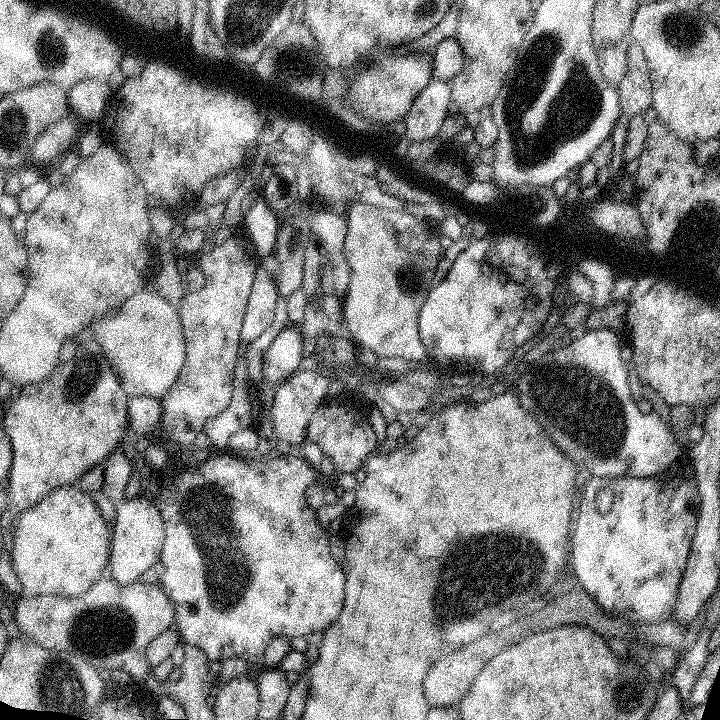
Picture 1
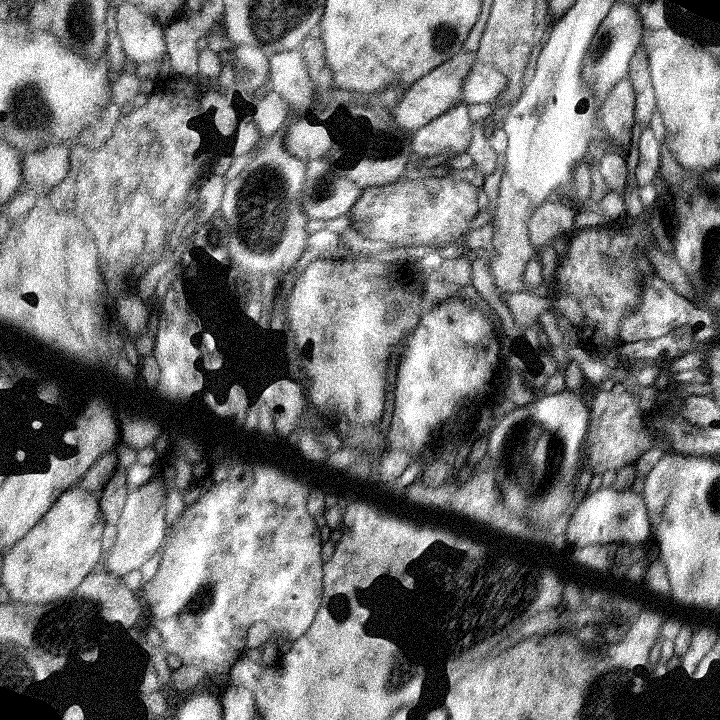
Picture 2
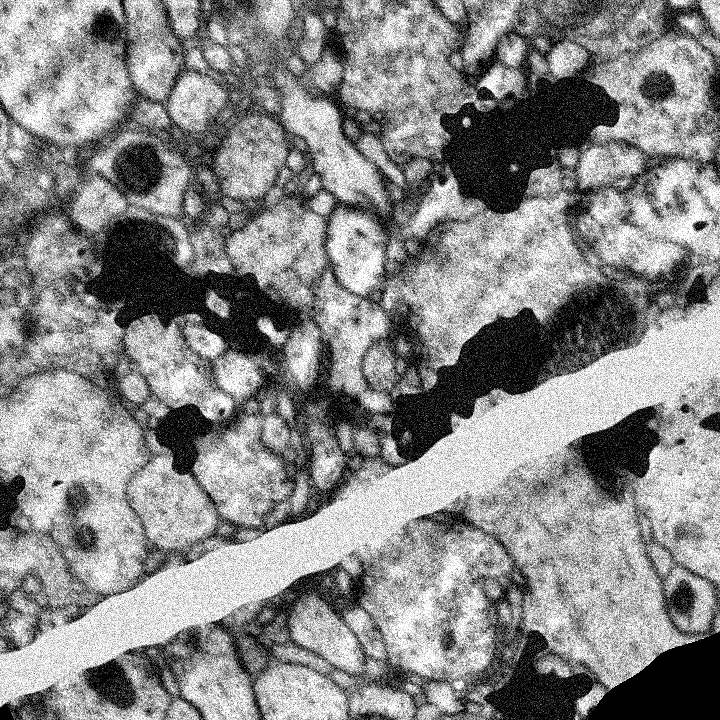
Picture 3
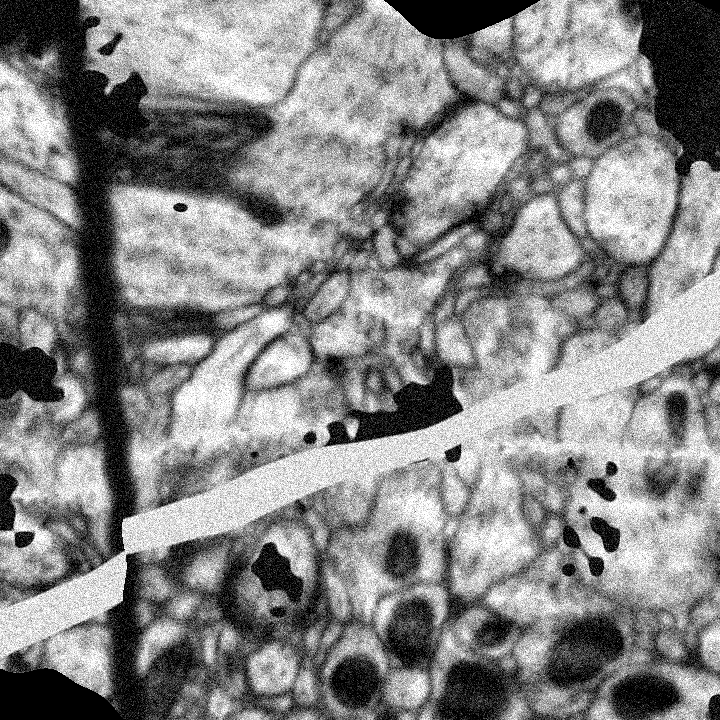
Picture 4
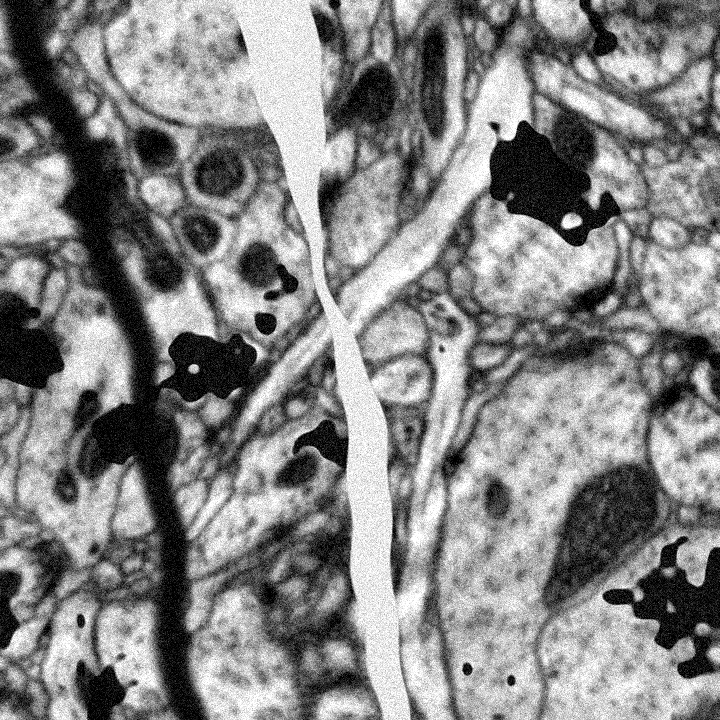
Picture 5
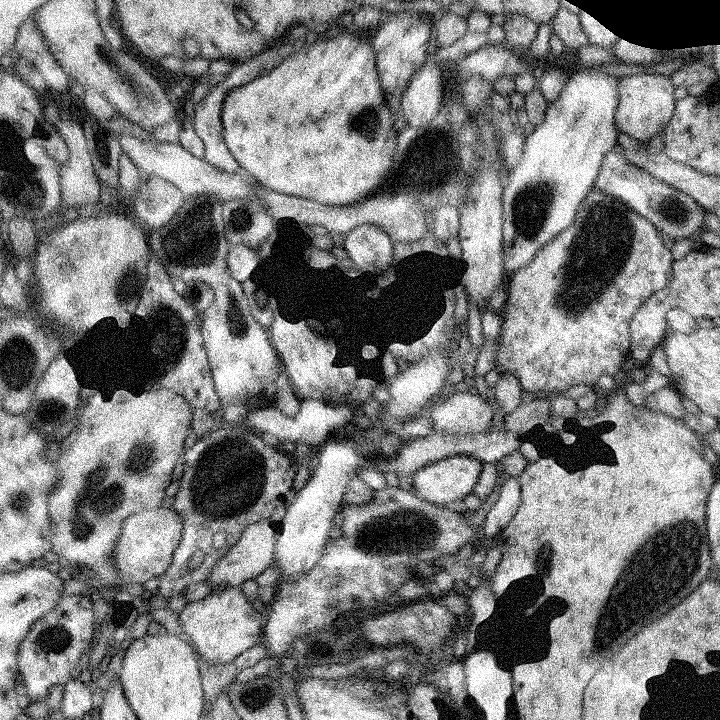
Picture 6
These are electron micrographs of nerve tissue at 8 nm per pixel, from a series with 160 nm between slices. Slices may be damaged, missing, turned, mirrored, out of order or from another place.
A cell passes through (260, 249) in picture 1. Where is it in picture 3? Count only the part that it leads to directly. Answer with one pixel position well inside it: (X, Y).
(209, 343)

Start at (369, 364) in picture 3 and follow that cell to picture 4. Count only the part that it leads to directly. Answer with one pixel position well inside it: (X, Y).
(333, 289)

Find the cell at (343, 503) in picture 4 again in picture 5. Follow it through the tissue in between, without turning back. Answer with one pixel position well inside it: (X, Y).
(403, 332)

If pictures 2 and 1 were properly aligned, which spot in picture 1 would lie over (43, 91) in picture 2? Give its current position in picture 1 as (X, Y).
(84, 44)

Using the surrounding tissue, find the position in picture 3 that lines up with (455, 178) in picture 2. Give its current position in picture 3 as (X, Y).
(230, 116)

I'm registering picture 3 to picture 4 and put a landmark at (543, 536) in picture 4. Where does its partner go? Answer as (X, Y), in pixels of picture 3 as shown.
(132, 377)

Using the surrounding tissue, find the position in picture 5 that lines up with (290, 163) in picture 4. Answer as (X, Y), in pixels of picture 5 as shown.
(504, 579)

